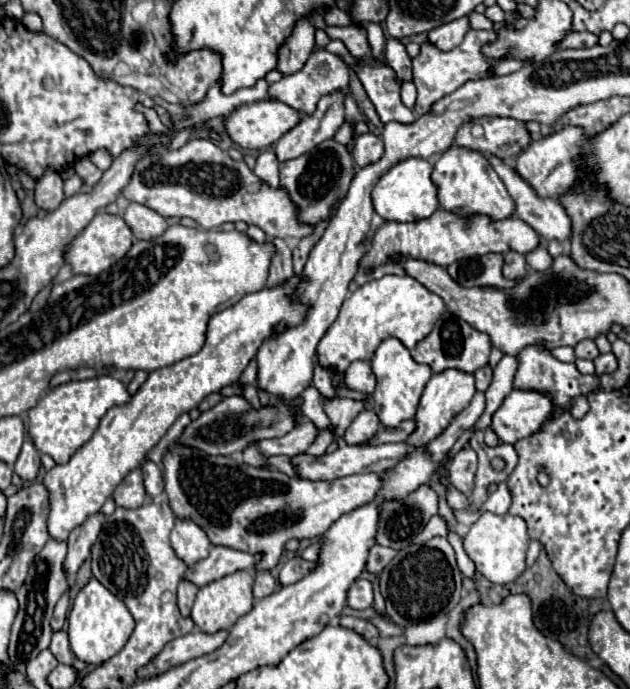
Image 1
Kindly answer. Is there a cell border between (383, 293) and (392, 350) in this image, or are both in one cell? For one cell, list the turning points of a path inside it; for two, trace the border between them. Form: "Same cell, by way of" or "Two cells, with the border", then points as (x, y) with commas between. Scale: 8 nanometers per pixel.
Two cells, with the border (371, 362), (378, 346), (388, 338), (397, 338), (406, 348), (411, 349)

